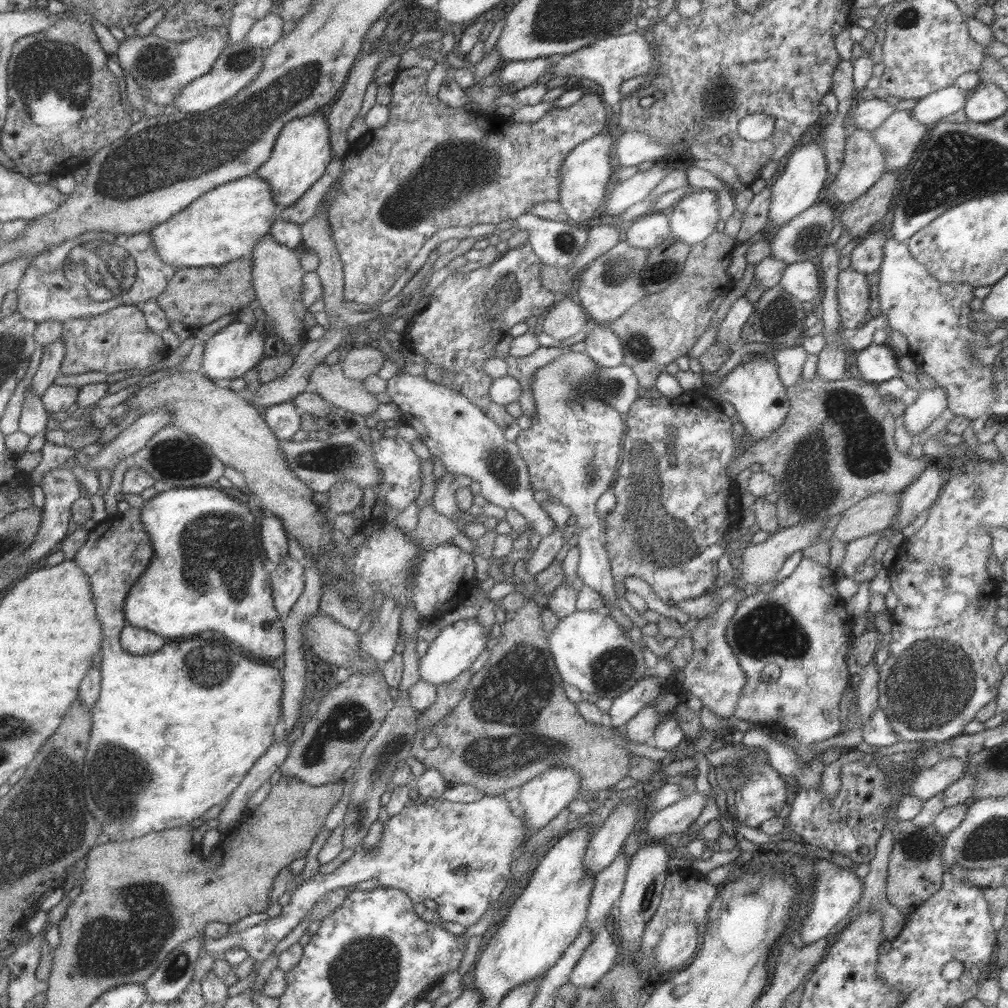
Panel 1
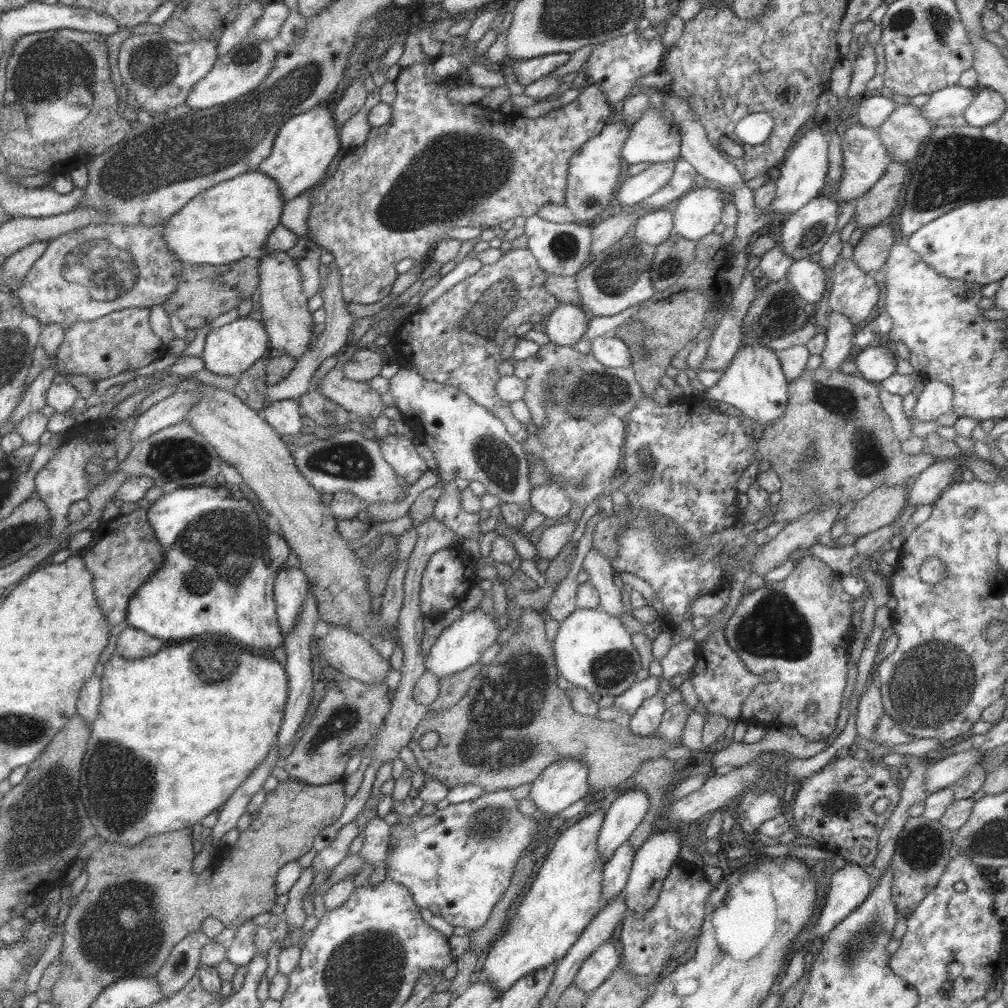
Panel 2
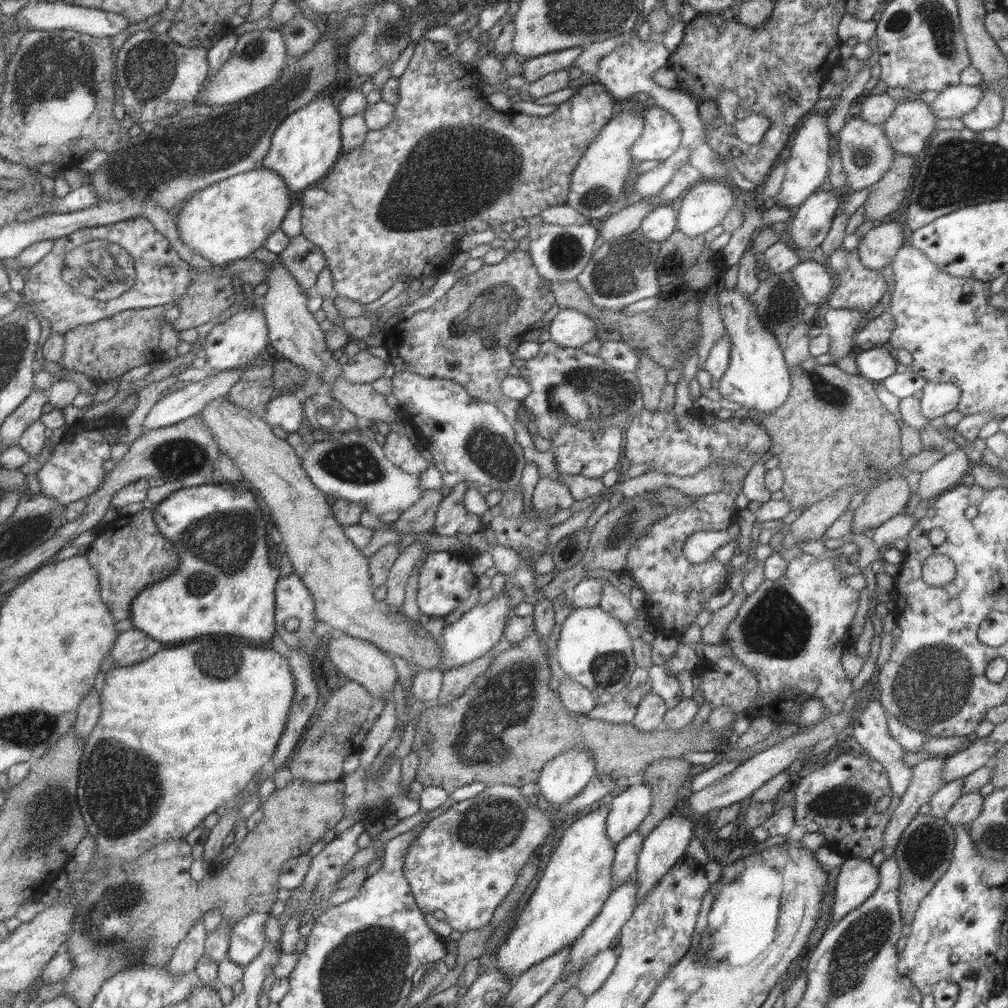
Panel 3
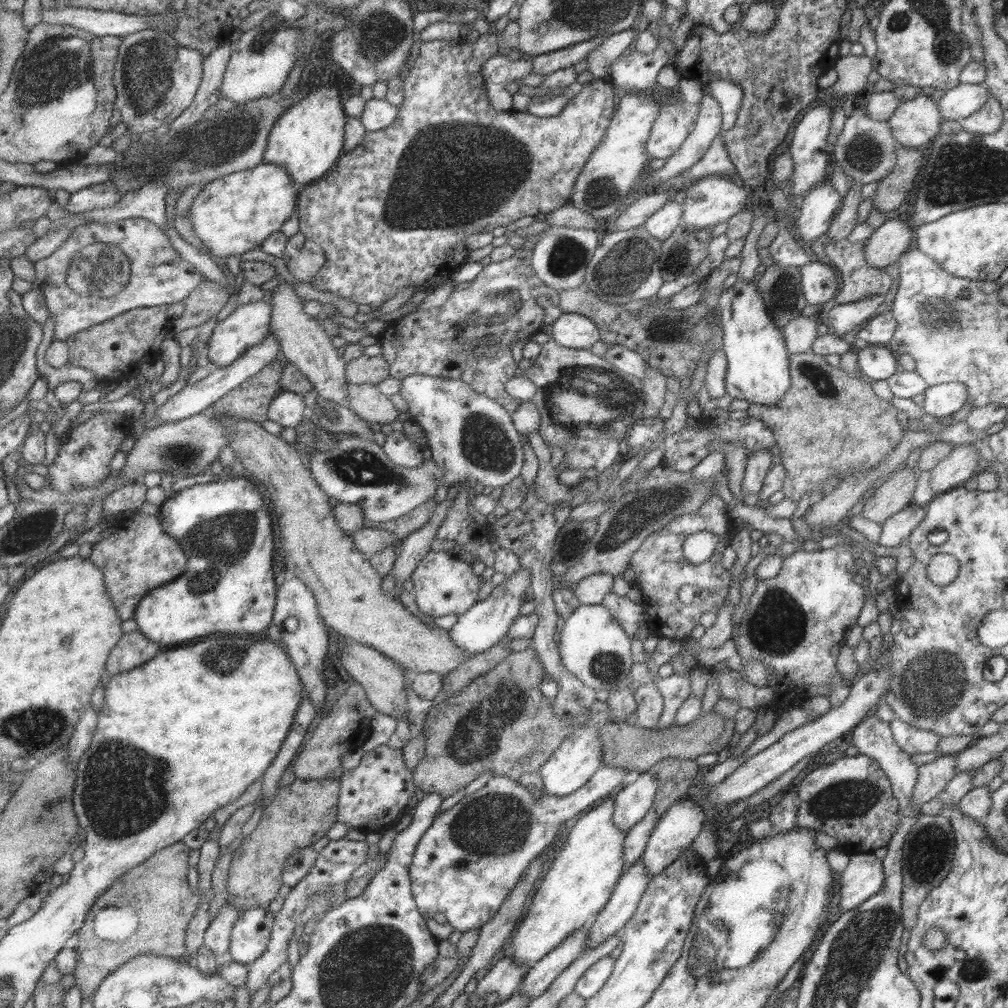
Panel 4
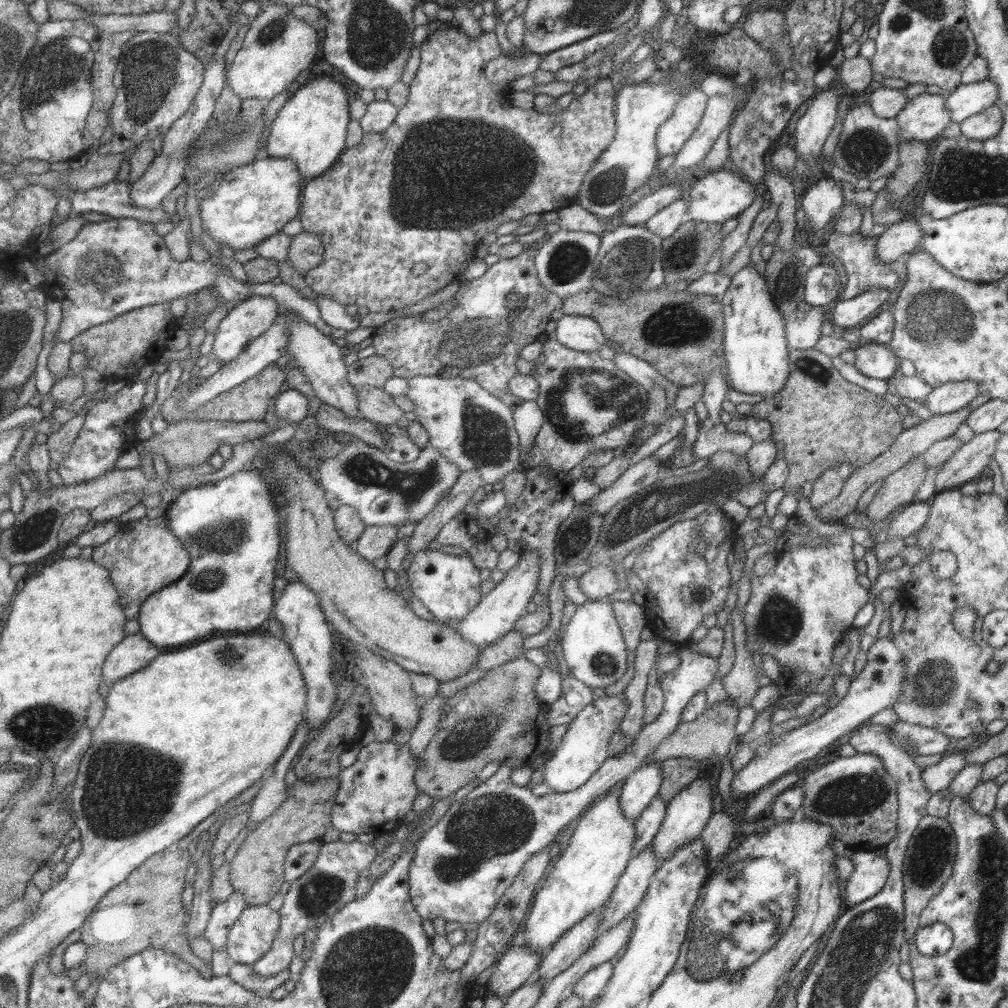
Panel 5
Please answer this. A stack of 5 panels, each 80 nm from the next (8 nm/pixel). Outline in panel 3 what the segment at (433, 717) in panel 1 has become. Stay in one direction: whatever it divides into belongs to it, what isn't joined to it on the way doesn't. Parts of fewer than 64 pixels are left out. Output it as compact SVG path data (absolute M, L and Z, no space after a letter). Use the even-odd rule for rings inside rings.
M485 653L471 662L443 669L442 685L434 703L447 704L457 698L480 674L487 670L487 667L494 661L494 657Z

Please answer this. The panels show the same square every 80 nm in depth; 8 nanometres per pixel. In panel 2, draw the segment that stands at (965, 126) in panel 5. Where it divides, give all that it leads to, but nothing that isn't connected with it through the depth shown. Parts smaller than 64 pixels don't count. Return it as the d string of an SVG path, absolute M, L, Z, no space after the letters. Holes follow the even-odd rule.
M987 87L977 88L974 101L962 112L968 126L982 128L995 122L1006 109L1003 97Z

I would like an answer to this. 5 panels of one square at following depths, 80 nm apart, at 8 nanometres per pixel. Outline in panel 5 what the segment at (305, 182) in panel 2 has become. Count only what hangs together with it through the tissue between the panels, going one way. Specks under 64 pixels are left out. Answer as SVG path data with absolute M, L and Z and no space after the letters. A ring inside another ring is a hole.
M327 77L308 80L285 101L271 123L265 153L273 158L290 158L301 178L319 176L345 149L349 104L343 84Z

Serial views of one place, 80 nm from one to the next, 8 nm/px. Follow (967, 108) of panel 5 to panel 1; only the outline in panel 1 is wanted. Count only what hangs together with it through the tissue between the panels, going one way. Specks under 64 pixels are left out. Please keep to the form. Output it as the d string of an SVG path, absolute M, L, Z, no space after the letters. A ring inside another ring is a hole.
M954 84L946 86L931 94L919 97L919 102L910 113L915 122L919 122L929 129L939 121L946 120L949 114L964 108L968 95L968 91L960 89Z

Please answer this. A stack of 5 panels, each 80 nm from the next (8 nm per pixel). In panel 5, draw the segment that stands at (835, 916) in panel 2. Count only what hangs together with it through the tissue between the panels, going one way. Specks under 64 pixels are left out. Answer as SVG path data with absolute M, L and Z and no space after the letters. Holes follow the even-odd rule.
M855 851L852 854L853 873L845 884L843 898L847 908L871 898L885 886L889 875L889 864L885 859L874 851Z

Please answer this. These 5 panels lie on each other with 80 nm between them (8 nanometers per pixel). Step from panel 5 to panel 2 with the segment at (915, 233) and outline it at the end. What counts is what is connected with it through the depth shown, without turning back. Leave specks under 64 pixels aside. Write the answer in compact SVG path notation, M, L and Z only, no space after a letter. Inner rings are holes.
M891 226L870 227L854 246L852 261L866 273L882 270L891 245L896 241L897 238Z

